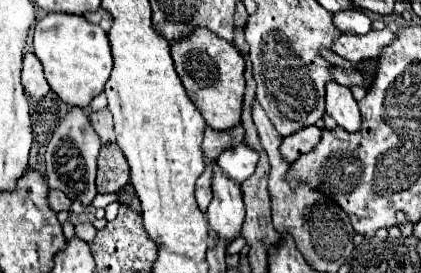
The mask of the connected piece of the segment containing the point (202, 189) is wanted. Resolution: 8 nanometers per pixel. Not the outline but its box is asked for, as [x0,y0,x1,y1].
[195,164,213,212]

